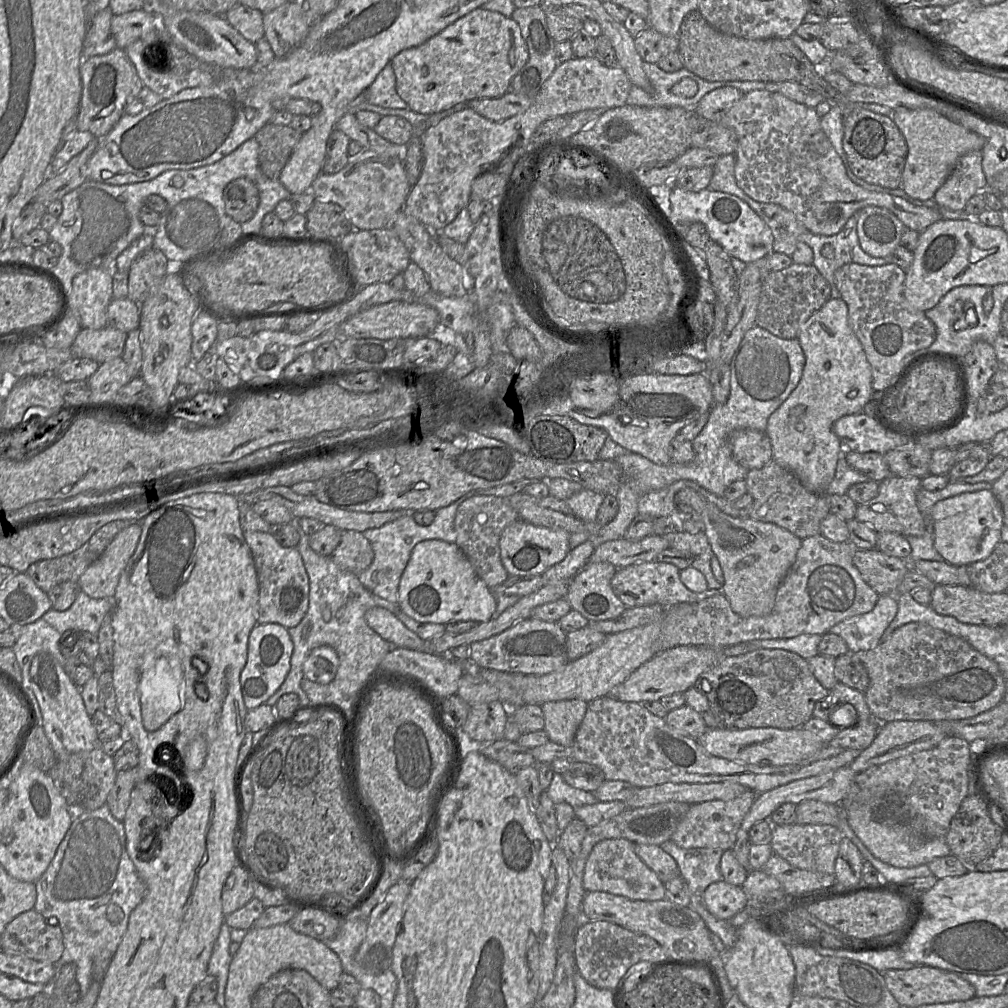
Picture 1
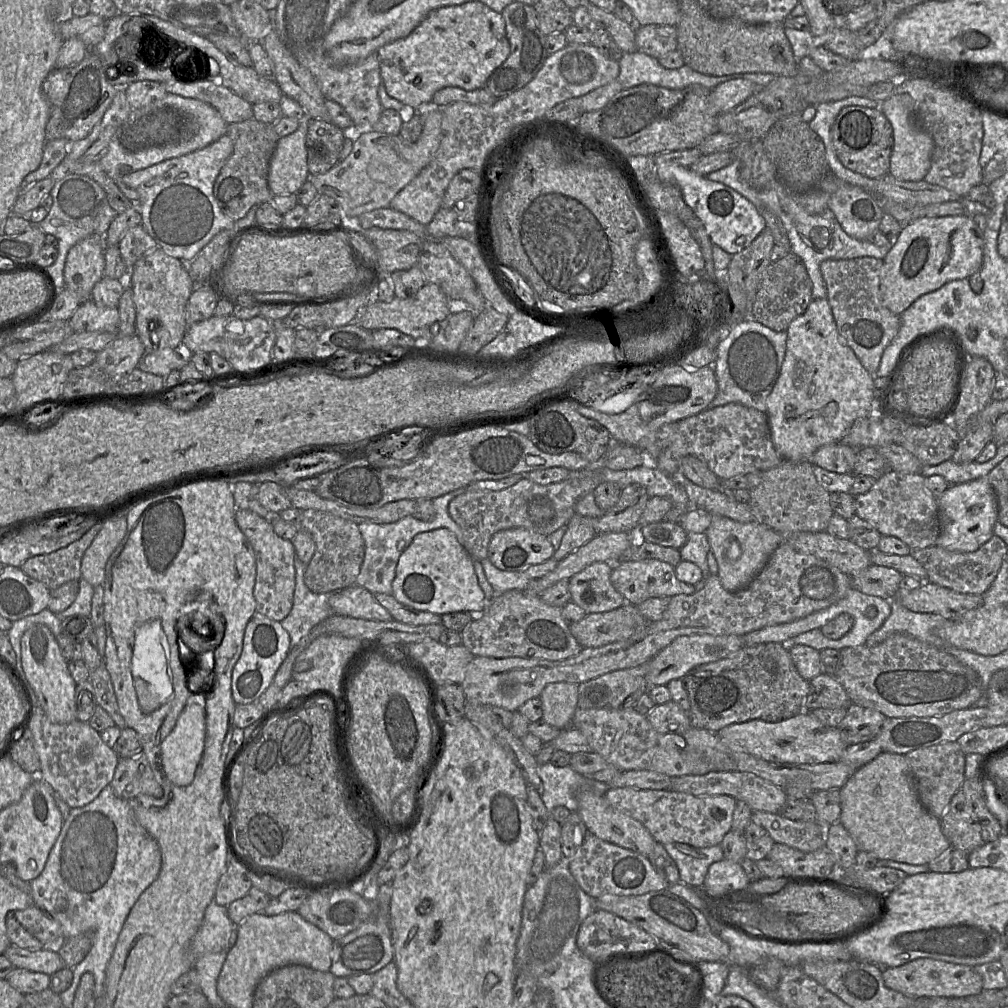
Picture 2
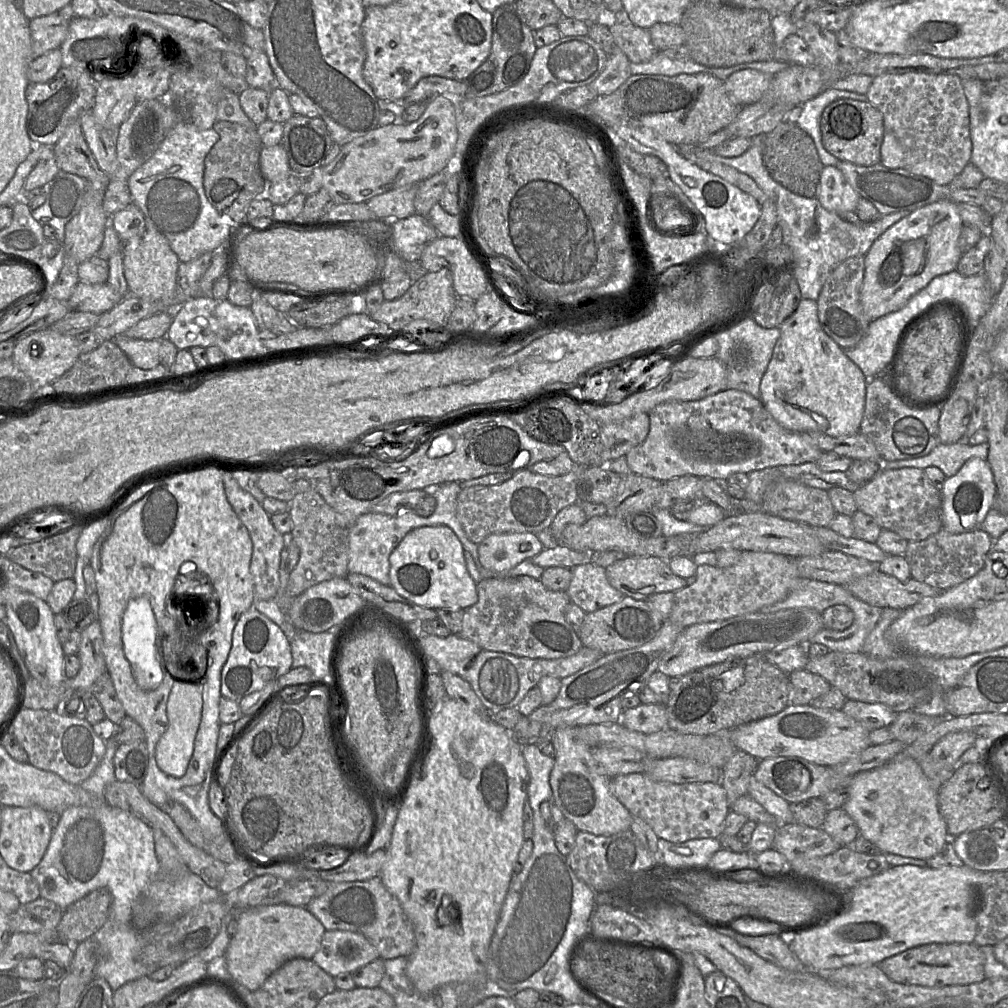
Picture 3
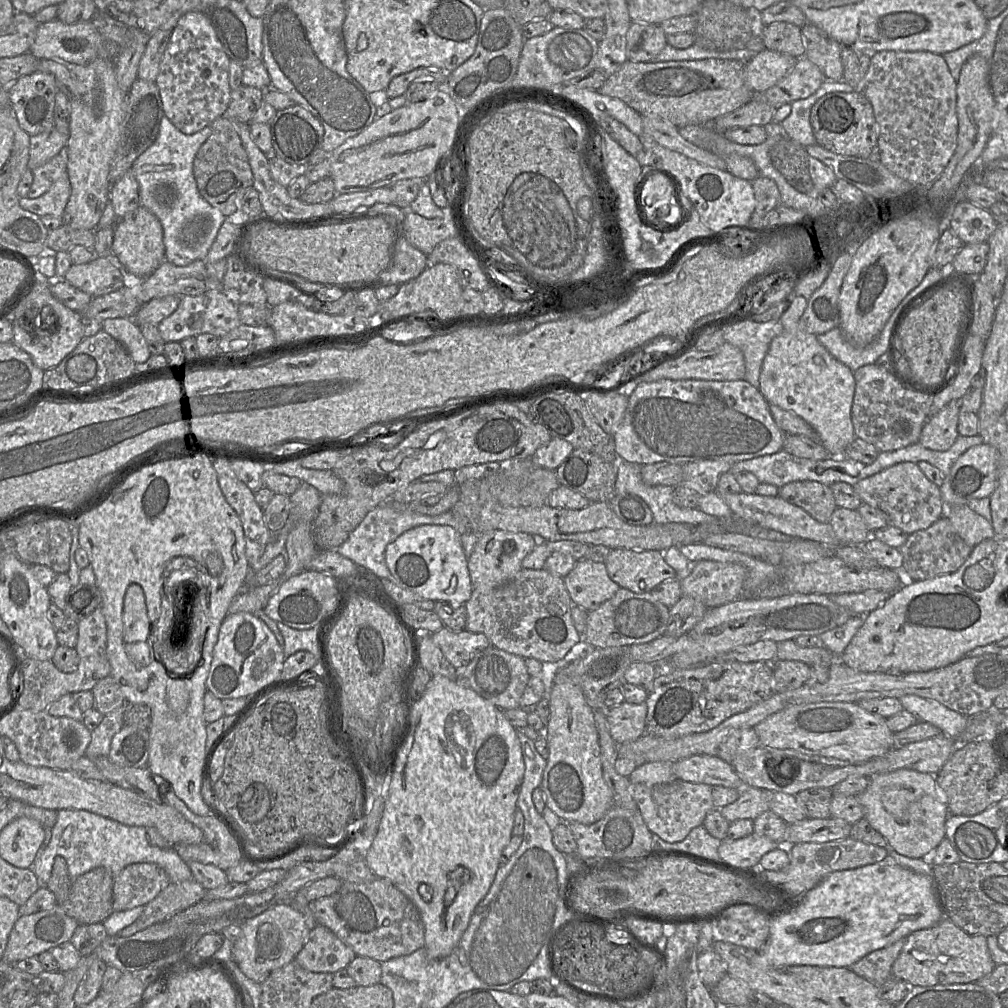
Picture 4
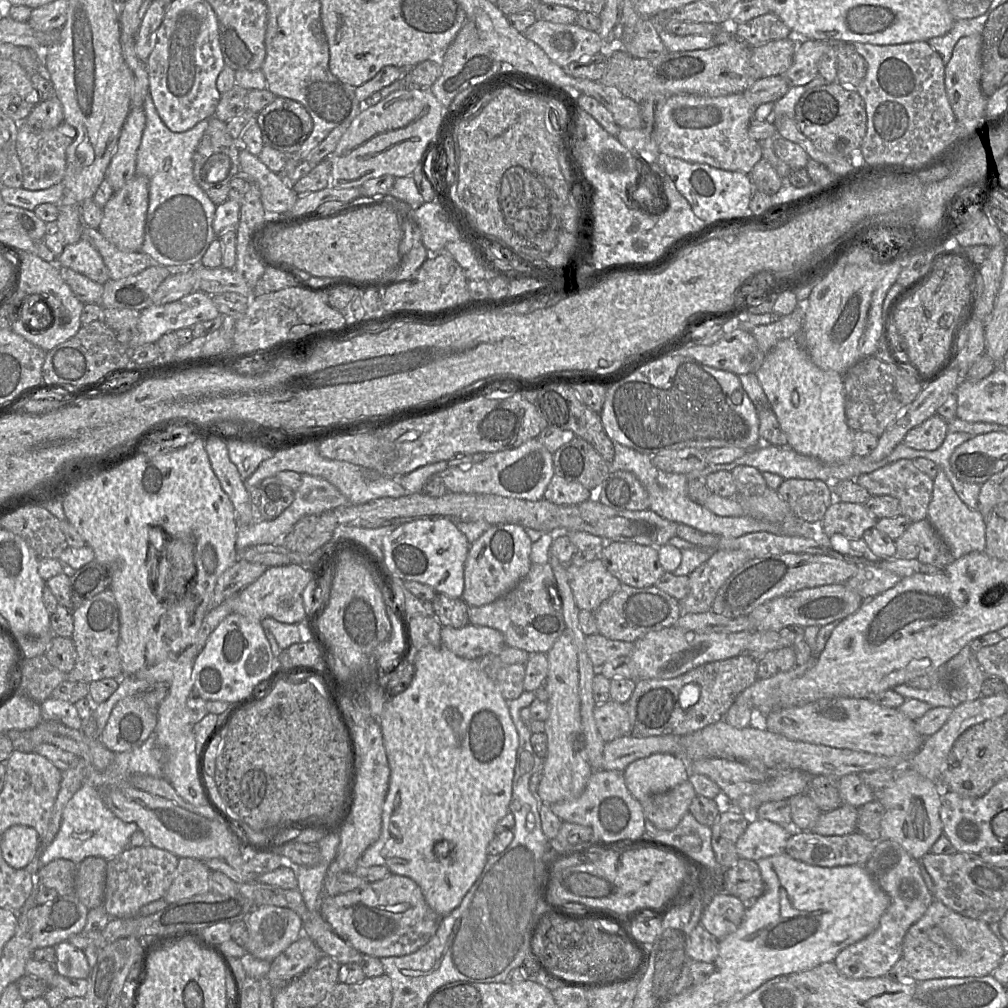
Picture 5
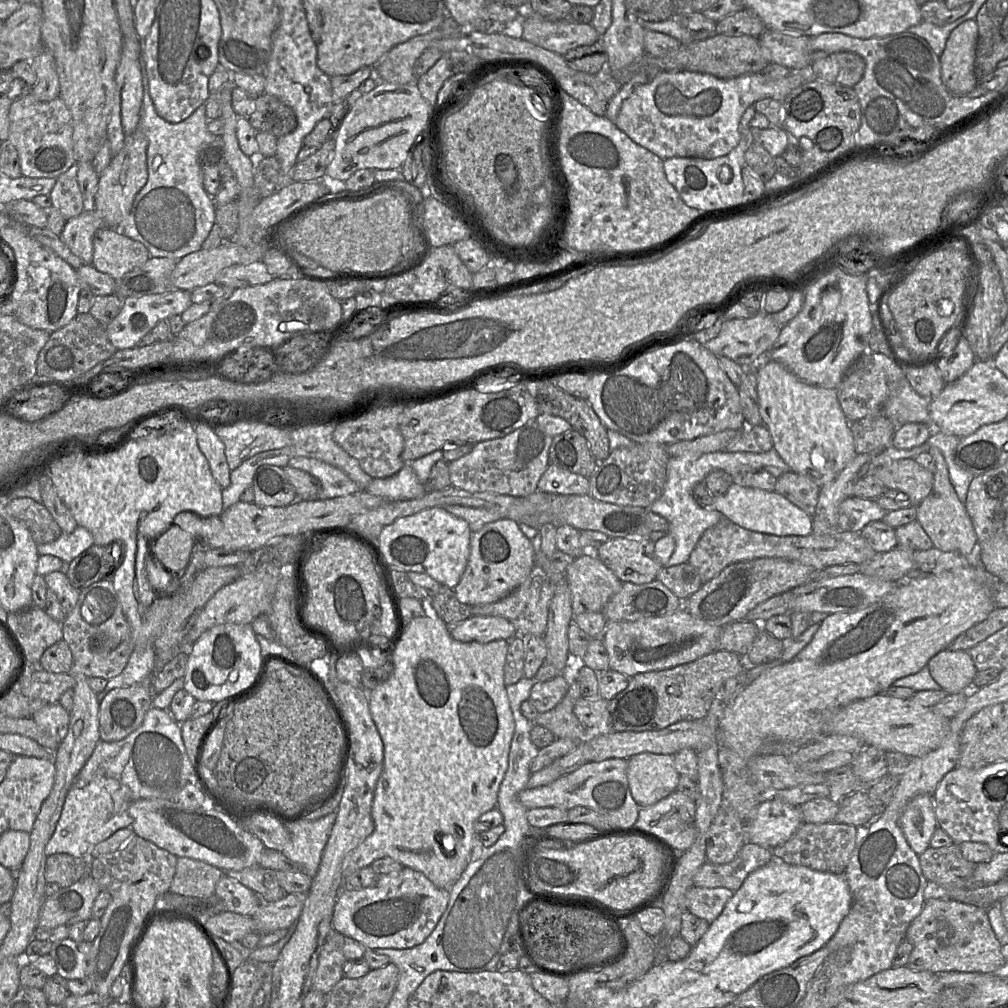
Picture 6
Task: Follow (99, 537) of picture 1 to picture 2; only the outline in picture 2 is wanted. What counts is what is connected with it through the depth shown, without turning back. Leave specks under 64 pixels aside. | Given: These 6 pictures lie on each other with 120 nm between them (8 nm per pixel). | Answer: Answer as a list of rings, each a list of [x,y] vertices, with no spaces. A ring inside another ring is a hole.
[[[96,523],[79,540],[49,554],[40,554],[27,559],[21,570],[28,576],[54,590],[69,581],[79,581],[81,561],[85,551],[101,530],[103,523]]]

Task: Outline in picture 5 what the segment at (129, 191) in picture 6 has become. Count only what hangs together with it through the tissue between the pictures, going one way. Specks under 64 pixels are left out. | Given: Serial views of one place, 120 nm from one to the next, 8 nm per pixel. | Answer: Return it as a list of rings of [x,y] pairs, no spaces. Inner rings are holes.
[[[136,174],[121,189],[114,191],[112,197],[105,204],[98,229],[119,249],[127,252],[140,251],[144,241],[148,206],[149,182],[145,177]]]

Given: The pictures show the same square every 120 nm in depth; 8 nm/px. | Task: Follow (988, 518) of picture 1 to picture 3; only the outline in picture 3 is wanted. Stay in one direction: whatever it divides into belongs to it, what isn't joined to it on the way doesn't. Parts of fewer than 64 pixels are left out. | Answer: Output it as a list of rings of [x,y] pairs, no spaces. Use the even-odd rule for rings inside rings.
[[[971,458],[961,469],[949,478],[946,478],[941,489],[942,500],[942,527],[951,534],[961,534],[979,529],[988,511],[996,506],[996,485],[991,467],[987,460]]]

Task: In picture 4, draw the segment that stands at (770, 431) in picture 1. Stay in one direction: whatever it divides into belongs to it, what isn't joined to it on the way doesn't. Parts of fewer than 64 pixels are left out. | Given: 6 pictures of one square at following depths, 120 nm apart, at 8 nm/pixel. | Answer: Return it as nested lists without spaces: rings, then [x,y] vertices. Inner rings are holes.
[[[796,295],[781,315],[779,321],[783,326],[783,332],[770,342],[761,367],[759,390],[769,404],[793,411],[807,421],[818,432],[822,445],[832,456],[844,456],[845,450],[856,438],[852,422],[852,404],[855,393],[854,373],[829,353],[819,342],[817,335],[800,327],[800,319],[807,303],[805,297]]]

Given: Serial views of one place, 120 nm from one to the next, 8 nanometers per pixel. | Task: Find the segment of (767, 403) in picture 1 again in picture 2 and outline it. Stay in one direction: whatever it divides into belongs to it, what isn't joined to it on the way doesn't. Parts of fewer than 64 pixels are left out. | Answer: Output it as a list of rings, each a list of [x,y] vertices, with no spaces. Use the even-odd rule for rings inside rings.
[[[746,319],[737,324],[735,324],[731,329],[725,331],[725,337],[721,339],[716,348],[716,359],[714,364],[712,365],[715,371],[716,379],[717,379],[717,394],[715,395],[714,399],[710,403],[710,408],[722,406],[728,403],[738,403],[746,407],[755,408],[759,411],[766,413],[766,399],[773,390],[778,377],[780,375],[781,366],[784,361],[785,352],[786,352],[786,341],[787,341],[787,333],[786,331],[774,331],[770,328],[762,325],[761,323],[753,320],[753,319]]]

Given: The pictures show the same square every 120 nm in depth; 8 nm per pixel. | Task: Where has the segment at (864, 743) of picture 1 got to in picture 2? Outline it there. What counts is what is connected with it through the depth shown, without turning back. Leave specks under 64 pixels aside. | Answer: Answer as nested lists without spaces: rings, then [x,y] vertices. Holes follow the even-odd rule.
[[[851,704],[838,728],[843,741],[851,746],[875,739],[886,719],[876,710]]]

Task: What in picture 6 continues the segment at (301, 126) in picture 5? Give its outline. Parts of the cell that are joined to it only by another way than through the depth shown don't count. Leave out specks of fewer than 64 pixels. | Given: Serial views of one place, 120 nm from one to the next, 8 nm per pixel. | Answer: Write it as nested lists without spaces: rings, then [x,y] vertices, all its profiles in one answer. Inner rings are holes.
[[[273,95],[256,98],[255,111],[248,117],[256,131],[268,132],[276,138],[291,133],[297,126],[294,110]]]

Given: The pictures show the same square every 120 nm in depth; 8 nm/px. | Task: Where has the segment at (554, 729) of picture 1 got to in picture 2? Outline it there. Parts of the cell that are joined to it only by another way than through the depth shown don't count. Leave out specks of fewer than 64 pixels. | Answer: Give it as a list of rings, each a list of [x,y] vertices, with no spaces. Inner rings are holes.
[[[550,683],[542,690],[539,698],[542,719],[546,723],[562,731],[571,726],[577,710],[578,684]]]

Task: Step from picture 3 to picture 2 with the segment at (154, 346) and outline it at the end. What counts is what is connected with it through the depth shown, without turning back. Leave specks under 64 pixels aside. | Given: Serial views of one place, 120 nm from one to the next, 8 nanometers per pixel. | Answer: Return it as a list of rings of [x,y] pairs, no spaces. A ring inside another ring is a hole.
[[[164,348],[153,353],[145,353],[137,368],[165,378],[173,370],[180,371],[189,361],[188,355],[180,348]]]

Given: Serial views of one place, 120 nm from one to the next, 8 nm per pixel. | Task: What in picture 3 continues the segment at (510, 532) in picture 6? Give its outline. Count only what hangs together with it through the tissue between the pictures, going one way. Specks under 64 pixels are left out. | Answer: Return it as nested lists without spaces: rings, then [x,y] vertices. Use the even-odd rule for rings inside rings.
[[[494,533],[477,546],[480,565],[496,575],[507,572],[525,559],[532,559],[544,549],[533,533]]]

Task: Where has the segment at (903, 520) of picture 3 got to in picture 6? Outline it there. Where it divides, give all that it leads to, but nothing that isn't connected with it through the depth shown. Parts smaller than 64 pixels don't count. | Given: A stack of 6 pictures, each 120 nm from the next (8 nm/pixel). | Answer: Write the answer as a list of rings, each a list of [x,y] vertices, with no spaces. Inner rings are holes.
[[[912,458],[900,459],[891,464],[872,469],[871,472],[887,490],[898,490],[908,495],[911,505],[918,507],[930,494],[934,473]]]

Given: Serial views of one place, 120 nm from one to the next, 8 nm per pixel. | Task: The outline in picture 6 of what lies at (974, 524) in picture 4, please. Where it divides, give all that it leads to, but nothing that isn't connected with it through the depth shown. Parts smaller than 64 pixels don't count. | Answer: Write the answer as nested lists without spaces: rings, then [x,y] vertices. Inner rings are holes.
[[[932,446],[929,453],[936,466],[934,484],[930,494],[917,507],[917,521],[937,549],[944,552],[958,552],[966,557],[970,556],[978,549],[978,539],[972,520],[951,484],[948,468],[941,451]]]

